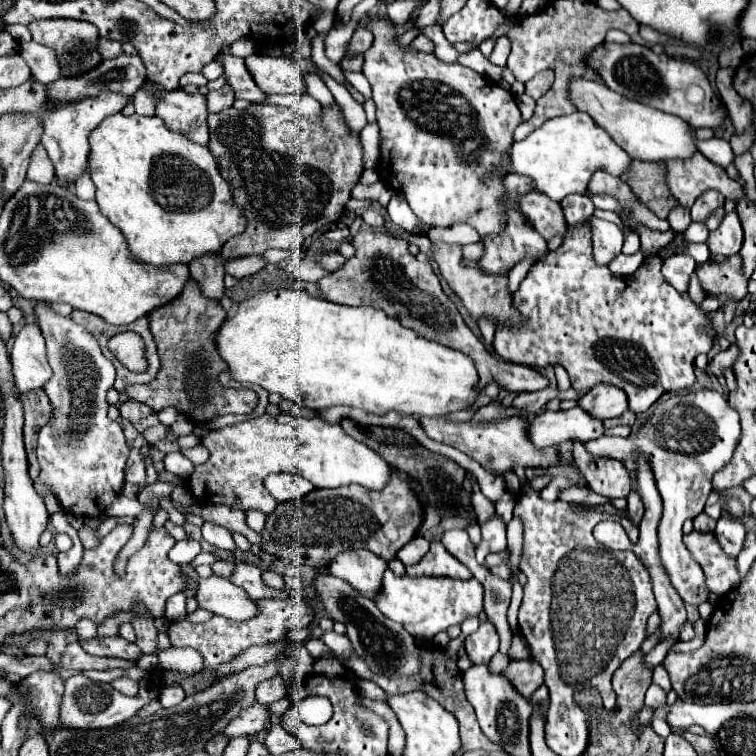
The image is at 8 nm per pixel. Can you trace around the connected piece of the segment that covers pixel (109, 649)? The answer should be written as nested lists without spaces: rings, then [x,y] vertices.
[[[121,635],[115,637],[93,637],[93,639],[77,639],[77,643],[89,653],[89,655],[101,655],[101,657],[119,657],[119,659],[131,659],[137,661],[141,657],[141,651],[137,643],[131,643],[123,639]]]

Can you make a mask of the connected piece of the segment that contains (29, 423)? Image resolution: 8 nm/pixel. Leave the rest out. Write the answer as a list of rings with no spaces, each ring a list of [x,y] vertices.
[[[43,389],[21,395],[21,401],[23,401],[23,409],[25,409],[23,437],[25,437],[25,451],[27,451],[27,463],[29,463],[29,477],[35,479],[39,475],[39,463],[35,457],[37,433],[51,417],[51,403]]]

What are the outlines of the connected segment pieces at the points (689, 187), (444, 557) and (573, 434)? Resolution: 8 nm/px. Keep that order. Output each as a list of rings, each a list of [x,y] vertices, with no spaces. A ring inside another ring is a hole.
[[[695,151],[691,159],[665,161],[665,179],[671,189],[671,197],[683,207],[691,207],[705,189],[717,189],[733,201],[743,197],[743,187],[729,179],[725,169],[709,161],[701,151]]]
[[[433,541],[431,549],[425,553],[425,557],[407,567],[407,575],[419,577],[419,575],[449,575],[449,577],[457,577],[457,579],[471,579],[471,571],[457,561],[449,551],[445,551],[441,541]]]
[[[573,407],[567,411],[545,411],[535,415],[529,421],[531,427],[531,443],[535,447],[553,447],[563,441],[589,441],[597,439],[605,433],[605,427],[599,419],[587,415],[581,407]]]

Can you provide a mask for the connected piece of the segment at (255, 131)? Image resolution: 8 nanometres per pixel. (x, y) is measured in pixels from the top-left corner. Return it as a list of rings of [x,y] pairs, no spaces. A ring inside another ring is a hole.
[[[337,103],[323,105],[319,123],[309,123],[289,107],[277,105],[249,105],[247,109],[227,109],[209,115],[211,141],[207,149],[215,157],[223,179],[233,187],[233,201],[243,209],[247,227],[239,237],[231,237],[221,249],[221,257],[237,259],[247,255],[261,255],[267,249],[299,249],[303,235],[309,237],[327,223],[339,219],[347,197],[355,187],[355,179],[363,173],[363,147],[359,133],[347,127],[343,109]]]

